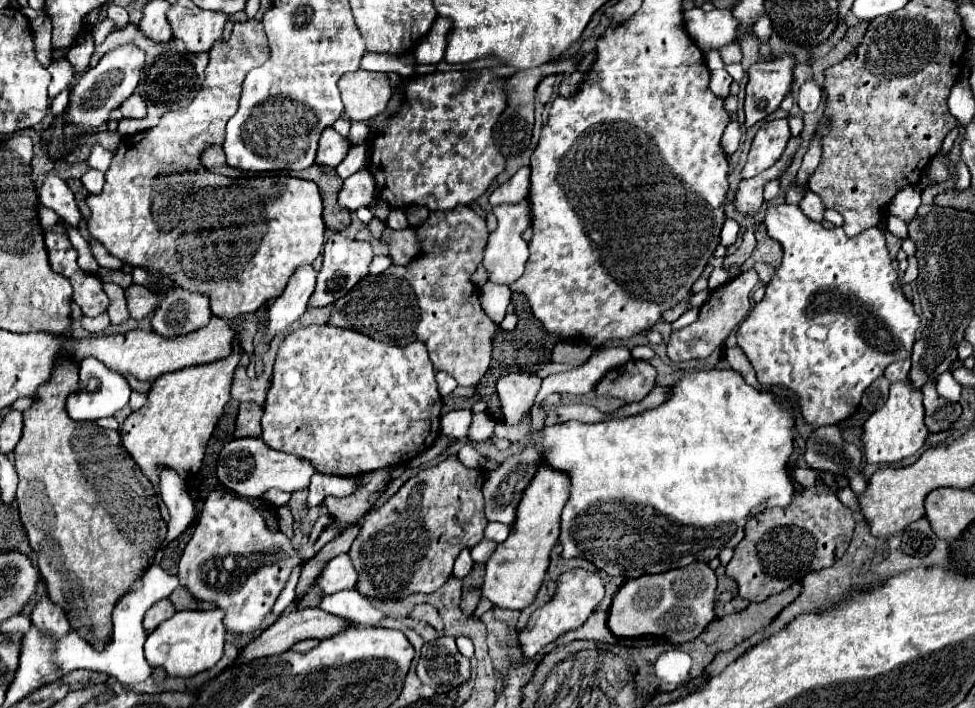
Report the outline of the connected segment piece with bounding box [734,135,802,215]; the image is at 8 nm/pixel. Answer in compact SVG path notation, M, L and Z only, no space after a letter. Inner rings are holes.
M790 137L788 145L786 145L786 151L782 155L782 159L778 163L774 163L774 167L762 171L760 175L752 177L752 179L742 179L740 181L740 187L738 187L738 193L736 193L736 207L742 211L742 213L750 213L750 215L756 215L760 211L760 207L764 205L764 199L762 199L762 191L764 191L764 185L768 181L774 181L782 175L782 171L786 171L800 147L800 141L802 137Z

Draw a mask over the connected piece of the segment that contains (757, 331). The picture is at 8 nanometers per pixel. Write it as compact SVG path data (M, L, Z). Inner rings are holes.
M764 205L762 209L762 223L768 235L780 241L784 259L768 283L764 299L754 305L740 325L736 333L738 347L756 369L762 389L772 385L790 389L798 399L804 419L814 427L840 423L856 411L864 389L876 381L890 363L912 355L920 319L896 283L898 273L892 261L878 261L878 251L886 251L882 229L870 227L856 237L846 237L842 227L828 231L820 223L812 223L796 205Z

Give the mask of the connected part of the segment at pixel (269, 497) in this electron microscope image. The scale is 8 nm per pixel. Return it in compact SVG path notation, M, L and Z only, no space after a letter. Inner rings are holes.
M270 489L270 491L266 491L264 499L266 499L268 503L276 505L276 507L282 507L282 505L286 505L286 503L288 503L290 495L288 495L288 493L284 493L284 491L278 491L278 489Z

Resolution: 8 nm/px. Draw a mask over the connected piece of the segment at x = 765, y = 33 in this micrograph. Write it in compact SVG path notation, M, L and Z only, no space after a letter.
M760 13L758 19L756 19L756 23L754 23L754 29L756 29L756 35L758 35L760 41L768 41L768 37L770 37L770 33L772 33L770 17L764 15L764 13Z

